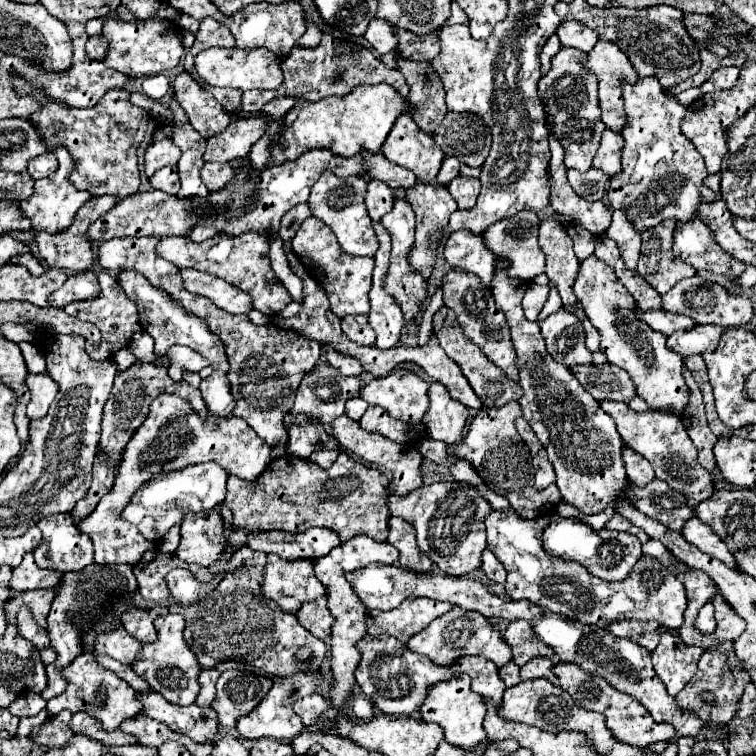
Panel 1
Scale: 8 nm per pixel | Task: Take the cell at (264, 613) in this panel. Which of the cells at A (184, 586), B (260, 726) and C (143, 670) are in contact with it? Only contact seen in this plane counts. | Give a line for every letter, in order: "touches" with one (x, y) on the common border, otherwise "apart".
A: touches (185, 604)
B: touches (292, 674)
C: touches (185, 641)

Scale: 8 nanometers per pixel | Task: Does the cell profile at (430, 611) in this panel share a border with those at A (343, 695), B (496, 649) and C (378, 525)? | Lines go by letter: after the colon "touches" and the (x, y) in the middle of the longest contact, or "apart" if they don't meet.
A: touches (365, 622)
B: touches (428, 624)
C: apart

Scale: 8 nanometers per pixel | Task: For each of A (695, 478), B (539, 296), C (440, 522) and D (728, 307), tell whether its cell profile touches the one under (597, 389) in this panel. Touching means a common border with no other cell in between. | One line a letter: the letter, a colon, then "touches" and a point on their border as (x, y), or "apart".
A: touches (614, 401)
B: apart
C: apart
D: apart

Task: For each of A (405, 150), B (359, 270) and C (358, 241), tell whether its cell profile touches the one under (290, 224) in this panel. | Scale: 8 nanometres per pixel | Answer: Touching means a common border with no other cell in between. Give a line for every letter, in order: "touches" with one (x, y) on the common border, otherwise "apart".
A: apart
B: touches (299, 226)
C: touches (309, 208)

